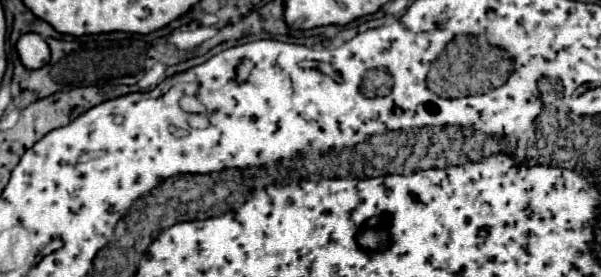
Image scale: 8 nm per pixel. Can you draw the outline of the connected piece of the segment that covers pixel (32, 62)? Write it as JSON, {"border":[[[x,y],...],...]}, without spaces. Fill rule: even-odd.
{"border":[[[34,32],[20,36],[20,40],[16,44],[16,50],[20,54],[22,64],[30,70],[38,70],[44,64],[48,64],[48,60],[50,60],[48,44],[44,42],[44,38],[40,34],[34,34]]]}

